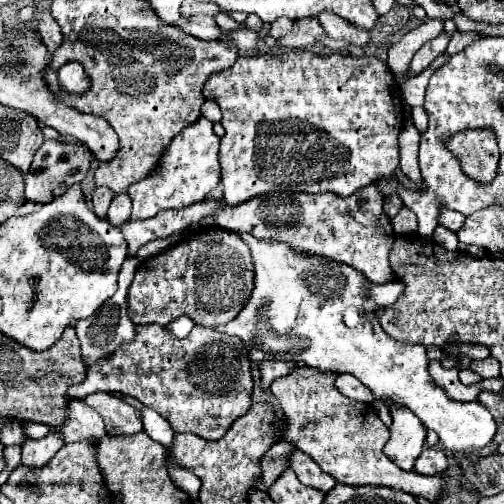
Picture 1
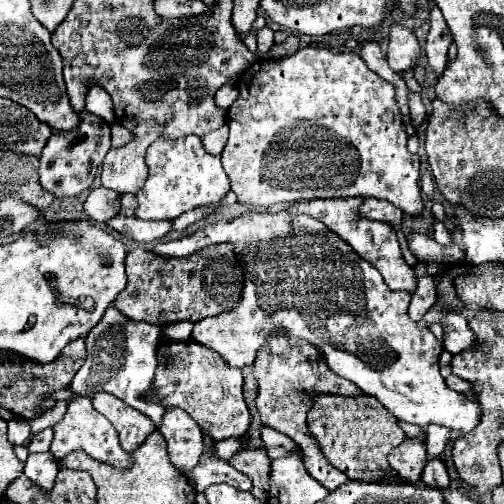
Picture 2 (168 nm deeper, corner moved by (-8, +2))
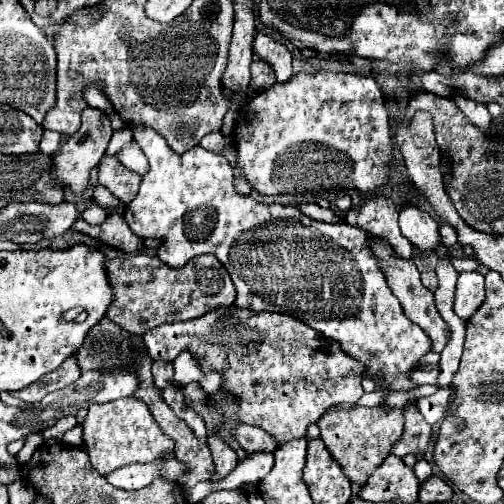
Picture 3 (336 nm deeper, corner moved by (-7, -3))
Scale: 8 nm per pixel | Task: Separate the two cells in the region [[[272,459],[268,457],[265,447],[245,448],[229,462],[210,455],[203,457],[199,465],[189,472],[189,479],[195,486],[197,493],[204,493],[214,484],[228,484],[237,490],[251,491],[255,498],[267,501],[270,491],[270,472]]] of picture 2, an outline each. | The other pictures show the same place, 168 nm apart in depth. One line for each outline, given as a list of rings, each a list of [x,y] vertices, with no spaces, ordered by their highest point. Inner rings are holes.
[[[265,447],[245,448],[229,461],[229,464],[252,480],[251,494],[267,501],[270,491],[270,472],[272,459]]]
[[[210,455],[203,457],[199,465],[189,472],[191,483],[195,486],[197,493],[204,493],[214,484],[228,484],[237,490],[251,491],[253,483],[246,474],[242,474],[226,462]]]

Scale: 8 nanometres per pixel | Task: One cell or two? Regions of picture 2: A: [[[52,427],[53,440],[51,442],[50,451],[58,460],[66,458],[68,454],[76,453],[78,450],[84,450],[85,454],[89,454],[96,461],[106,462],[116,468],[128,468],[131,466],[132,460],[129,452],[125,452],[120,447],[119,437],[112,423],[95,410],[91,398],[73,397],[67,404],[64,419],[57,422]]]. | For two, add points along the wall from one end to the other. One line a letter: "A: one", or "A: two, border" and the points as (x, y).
A: one

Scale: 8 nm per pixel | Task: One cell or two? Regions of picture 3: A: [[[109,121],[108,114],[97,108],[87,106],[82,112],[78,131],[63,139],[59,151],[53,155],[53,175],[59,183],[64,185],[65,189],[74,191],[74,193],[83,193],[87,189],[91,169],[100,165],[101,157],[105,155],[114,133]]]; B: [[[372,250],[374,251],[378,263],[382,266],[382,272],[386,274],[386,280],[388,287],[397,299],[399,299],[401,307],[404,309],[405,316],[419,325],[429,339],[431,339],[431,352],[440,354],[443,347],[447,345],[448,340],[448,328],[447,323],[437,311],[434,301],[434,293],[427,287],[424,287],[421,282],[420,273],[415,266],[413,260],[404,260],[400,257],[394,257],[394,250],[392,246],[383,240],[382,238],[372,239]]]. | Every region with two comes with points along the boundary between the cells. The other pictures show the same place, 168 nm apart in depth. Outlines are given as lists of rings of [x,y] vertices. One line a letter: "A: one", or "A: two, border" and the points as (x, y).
A: one
B: one

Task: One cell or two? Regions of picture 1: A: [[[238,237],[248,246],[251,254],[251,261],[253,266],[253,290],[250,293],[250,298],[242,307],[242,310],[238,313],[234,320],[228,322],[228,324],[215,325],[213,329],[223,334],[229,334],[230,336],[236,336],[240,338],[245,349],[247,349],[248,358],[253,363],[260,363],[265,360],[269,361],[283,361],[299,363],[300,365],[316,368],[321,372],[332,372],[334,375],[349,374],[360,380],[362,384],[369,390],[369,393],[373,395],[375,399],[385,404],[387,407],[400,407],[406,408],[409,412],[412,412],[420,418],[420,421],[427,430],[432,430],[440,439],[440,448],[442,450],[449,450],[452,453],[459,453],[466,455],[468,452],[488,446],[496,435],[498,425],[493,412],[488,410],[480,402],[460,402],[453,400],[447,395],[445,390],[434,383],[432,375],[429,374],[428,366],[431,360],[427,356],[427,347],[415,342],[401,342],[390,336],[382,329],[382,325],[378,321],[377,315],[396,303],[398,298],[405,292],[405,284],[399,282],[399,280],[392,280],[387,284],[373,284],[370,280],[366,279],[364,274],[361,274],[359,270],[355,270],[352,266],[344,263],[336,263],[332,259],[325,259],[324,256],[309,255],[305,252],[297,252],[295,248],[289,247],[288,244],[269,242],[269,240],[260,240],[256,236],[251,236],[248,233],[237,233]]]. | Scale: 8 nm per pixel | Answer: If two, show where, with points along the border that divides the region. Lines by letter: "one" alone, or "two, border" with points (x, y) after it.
A: one

